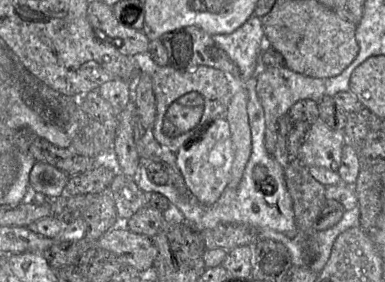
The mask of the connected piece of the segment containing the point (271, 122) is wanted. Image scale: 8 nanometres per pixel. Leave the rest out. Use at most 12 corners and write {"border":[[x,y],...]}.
{"border":[[262,67],[254,87],[273,156],[279,119],[304,99],[325,96],[325,80]]}

